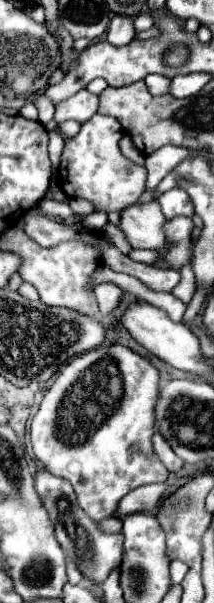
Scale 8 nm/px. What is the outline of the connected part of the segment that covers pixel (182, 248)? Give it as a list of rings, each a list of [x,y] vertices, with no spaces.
[[[173,218],[167,222],[165,226],[165,234],[169,240],[169,252],[167,252],[167,262],[171,264],[171,268],[179,270],[179,266],[189,262],[191,256],[191,232],[193,232],[195,224],[191,218]]]

